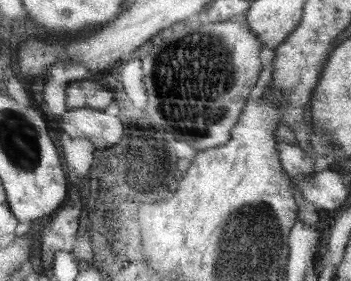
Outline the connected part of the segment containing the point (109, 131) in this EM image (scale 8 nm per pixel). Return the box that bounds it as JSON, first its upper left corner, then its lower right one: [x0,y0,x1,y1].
[59,108,125,150]

